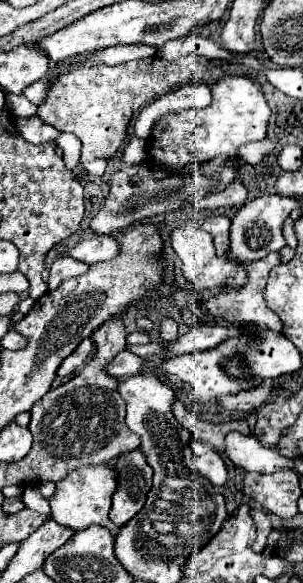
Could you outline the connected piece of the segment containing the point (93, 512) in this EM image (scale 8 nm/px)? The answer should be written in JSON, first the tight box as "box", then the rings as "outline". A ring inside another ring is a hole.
{"box":[49,465,119,535],"outline":[[[97,465],[97,467],[79,467],[75,471],[71,471],[65,479],[57,481],[57,489],[53,493],[53,497],[49,499],[51,505],[51,513],[53,519],[63,525],[69,527],[73,531],[81,531],[87,529],[91,525],[103,525],[107,529],[113,531],[113,535],[119,533],[119,527],[111,523],[109,519],[109,507],[111,507],[111,495],[117,487],[115,481],[115,471],[109,465]]]}

